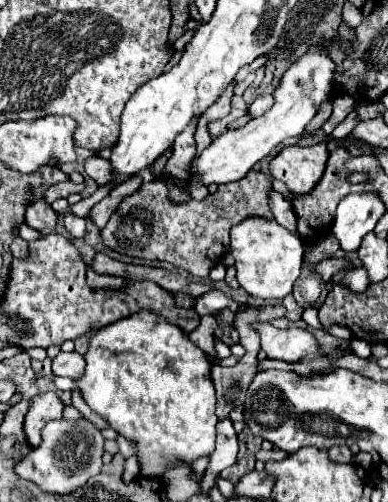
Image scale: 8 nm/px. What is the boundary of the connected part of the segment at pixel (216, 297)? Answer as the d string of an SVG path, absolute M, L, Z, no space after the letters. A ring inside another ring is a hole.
M210 289L206 293L202 293L198 299L196 299L196 305L194 305L194 311L204 317L204 315L212 315L214 311L220 311L224 307L230 307L234 313L240 313L244 309L248 309L246 303L236 303L232 299L228 299L224 293L216 291L216 289Z

